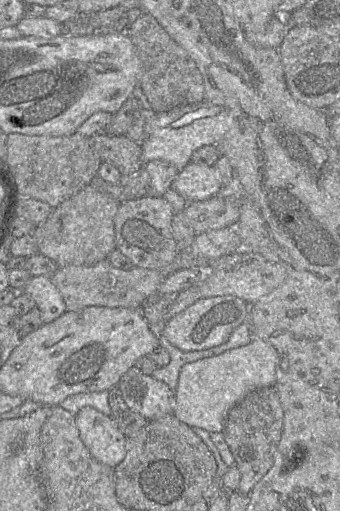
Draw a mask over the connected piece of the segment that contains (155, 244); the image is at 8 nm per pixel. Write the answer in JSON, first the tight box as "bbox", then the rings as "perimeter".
{"bbox":[115,195,178,269],"perimeter":[[[146,195],[121,202],[115,216],[115,246],[134,266],[161,269],[169,265],[178,254],[172,232],[175,214],[170,203],[160,196]]]}

